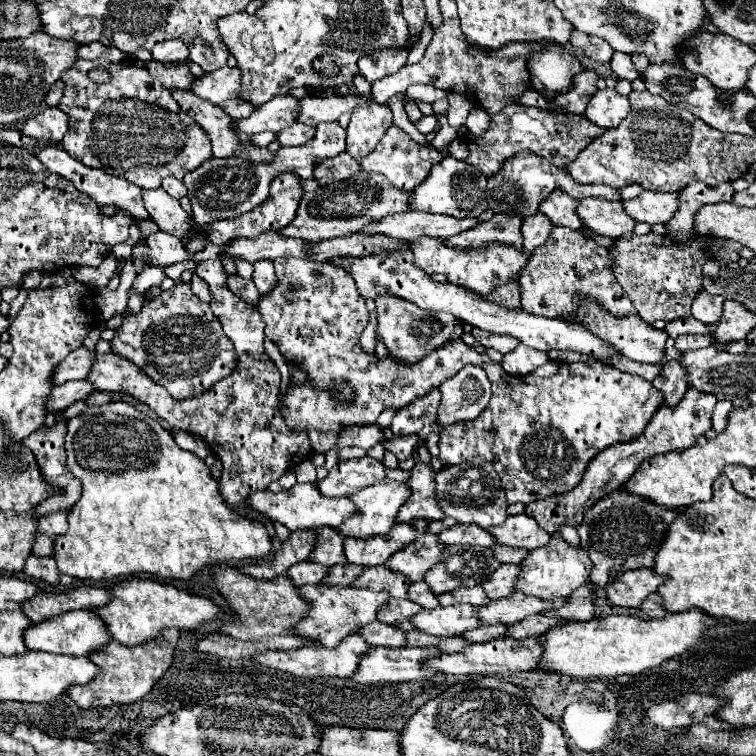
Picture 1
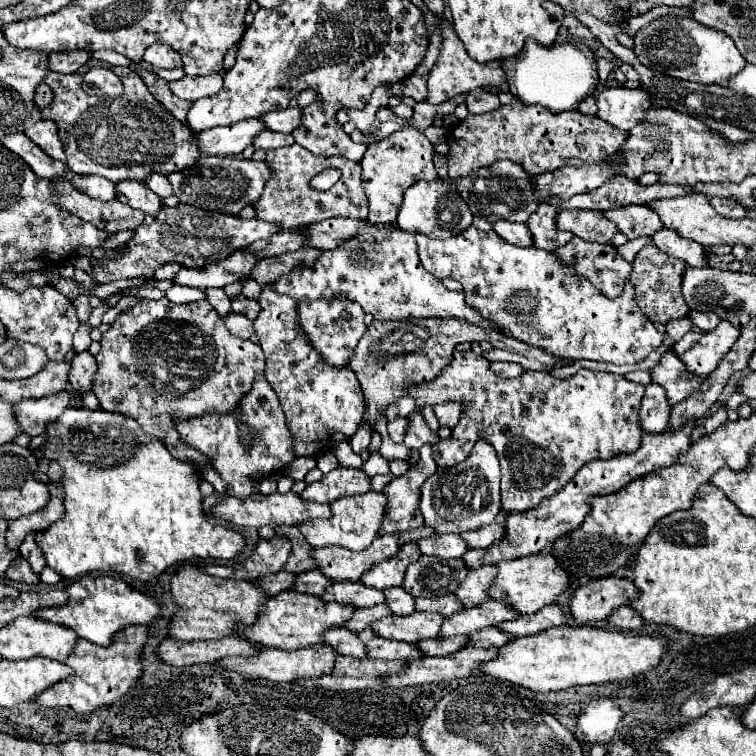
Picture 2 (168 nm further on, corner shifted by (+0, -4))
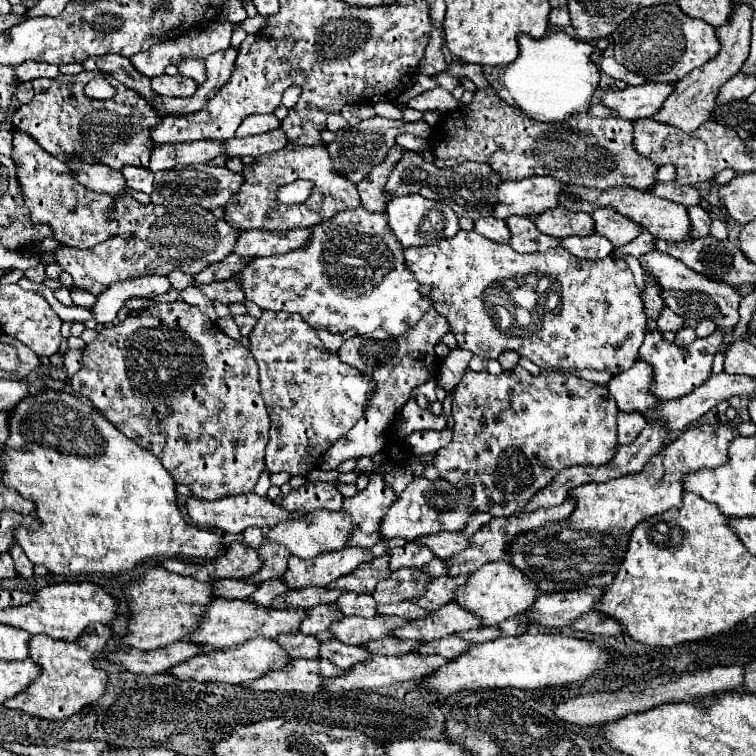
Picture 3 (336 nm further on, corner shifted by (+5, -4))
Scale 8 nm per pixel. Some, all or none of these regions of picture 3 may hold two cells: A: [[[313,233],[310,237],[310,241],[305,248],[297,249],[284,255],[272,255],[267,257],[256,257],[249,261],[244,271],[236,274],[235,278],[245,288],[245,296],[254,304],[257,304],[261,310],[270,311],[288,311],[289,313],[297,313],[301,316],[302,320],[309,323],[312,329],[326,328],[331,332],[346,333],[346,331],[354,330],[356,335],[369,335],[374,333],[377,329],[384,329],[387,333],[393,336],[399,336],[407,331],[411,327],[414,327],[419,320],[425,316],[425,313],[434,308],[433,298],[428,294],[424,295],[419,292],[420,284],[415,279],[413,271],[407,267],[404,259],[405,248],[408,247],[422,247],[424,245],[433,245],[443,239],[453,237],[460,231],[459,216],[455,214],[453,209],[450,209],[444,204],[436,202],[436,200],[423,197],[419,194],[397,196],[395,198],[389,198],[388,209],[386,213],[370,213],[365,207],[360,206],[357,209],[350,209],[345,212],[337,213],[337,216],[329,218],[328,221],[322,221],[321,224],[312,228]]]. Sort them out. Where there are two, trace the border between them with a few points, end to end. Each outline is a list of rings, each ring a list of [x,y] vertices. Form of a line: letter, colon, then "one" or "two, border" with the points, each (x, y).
A: two, border (386, 213), (389, 228), (404, 248)

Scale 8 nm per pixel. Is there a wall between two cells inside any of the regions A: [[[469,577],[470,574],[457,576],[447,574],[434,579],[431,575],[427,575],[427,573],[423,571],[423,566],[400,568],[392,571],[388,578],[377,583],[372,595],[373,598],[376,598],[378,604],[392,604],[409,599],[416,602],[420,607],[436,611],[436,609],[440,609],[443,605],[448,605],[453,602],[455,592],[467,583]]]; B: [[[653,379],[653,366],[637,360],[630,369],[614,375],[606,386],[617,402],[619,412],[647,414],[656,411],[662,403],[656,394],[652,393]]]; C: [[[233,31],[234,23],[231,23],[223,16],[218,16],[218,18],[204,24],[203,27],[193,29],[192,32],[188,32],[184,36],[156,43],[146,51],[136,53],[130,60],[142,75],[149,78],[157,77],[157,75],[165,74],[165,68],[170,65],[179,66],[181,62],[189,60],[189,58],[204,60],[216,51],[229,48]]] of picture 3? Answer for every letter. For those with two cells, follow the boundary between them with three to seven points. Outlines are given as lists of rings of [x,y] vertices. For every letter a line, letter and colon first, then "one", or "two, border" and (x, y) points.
A: two, border (433, 578), (425, 592), (411, 599)
B: one
C: one

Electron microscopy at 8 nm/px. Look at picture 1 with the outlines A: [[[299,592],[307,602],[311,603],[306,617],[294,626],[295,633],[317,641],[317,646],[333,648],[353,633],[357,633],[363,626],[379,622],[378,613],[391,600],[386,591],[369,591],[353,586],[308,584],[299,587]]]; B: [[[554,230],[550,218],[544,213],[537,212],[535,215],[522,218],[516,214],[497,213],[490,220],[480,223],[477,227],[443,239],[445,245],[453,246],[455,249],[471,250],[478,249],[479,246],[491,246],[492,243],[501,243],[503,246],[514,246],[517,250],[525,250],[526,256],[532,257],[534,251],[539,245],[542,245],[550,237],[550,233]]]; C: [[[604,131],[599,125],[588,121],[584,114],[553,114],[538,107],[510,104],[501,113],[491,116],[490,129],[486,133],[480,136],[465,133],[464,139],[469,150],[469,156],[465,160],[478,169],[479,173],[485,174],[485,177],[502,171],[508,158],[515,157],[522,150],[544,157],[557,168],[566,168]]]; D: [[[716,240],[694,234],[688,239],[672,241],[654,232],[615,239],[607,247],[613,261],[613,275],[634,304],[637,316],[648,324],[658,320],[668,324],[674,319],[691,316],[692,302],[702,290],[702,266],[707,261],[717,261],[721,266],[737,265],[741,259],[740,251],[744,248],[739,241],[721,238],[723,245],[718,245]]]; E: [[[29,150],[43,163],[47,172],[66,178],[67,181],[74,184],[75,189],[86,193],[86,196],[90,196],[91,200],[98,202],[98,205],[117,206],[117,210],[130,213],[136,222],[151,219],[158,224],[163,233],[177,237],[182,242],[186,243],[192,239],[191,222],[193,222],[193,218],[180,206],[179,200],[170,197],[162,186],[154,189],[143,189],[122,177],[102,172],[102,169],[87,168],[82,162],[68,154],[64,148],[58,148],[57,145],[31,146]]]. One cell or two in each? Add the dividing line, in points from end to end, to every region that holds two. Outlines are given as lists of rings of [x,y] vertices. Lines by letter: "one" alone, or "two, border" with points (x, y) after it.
A: one
B: two, border (524, 218), (521, 225), (523, 249)
C: one
D: one
E: two, border (142, 188), (142, 203), (145, 211), (151, 218)

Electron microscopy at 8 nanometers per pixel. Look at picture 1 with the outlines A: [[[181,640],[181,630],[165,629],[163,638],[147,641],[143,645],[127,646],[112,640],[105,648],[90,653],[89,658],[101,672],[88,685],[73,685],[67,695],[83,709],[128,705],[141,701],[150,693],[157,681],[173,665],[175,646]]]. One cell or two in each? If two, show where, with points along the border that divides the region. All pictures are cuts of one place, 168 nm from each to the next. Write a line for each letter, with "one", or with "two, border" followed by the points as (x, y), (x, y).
A: one

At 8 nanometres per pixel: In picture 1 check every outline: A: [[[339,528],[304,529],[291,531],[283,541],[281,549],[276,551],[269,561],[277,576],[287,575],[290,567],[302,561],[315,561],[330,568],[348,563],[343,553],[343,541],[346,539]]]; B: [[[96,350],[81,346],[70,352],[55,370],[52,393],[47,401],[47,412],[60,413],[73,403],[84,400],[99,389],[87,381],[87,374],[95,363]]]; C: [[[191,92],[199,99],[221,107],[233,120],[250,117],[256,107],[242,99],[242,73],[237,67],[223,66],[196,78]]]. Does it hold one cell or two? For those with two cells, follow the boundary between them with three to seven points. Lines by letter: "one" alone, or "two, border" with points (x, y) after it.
A: two, border (316, 530), (316, 543), (310, 553), (309, 560)
B: two, border (86, 379), (67, 380), (55, 386)
C: one

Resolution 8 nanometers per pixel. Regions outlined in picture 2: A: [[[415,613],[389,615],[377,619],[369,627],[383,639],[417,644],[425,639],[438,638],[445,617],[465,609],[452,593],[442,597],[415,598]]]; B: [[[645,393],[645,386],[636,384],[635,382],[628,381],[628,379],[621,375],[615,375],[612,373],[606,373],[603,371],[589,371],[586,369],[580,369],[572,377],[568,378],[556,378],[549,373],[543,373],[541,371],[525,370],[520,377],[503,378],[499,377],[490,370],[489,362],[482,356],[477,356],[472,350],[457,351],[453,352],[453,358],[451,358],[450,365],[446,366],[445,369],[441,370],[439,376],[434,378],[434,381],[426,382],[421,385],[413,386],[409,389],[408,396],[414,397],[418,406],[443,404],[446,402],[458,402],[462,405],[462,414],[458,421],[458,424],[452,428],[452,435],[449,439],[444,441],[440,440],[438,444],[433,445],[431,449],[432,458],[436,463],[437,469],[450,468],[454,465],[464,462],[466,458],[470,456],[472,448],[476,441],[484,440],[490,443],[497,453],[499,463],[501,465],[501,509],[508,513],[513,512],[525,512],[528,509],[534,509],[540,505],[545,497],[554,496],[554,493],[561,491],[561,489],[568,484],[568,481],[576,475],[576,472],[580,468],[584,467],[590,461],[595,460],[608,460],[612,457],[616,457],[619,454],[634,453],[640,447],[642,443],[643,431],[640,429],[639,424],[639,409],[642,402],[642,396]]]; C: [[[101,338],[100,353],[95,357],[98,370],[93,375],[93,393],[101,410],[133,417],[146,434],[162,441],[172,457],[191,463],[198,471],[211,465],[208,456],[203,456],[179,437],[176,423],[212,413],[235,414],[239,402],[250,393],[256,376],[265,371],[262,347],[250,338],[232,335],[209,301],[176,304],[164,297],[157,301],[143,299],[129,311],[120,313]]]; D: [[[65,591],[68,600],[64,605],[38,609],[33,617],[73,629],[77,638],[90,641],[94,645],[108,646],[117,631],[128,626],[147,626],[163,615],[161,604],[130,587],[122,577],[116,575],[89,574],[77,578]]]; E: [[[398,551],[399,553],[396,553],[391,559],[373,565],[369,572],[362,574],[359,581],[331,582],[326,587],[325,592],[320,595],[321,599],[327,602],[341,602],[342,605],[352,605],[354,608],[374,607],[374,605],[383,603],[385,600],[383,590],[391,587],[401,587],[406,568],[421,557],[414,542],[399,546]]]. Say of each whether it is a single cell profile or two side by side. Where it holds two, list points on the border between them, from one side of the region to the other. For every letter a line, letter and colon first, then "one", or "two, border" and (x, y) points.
A: two, border (415, 611), (440, 612), (445, 616)
B: one
C: one
D: one
E: two, border (358, 582), (370, 586), (382, 590)

